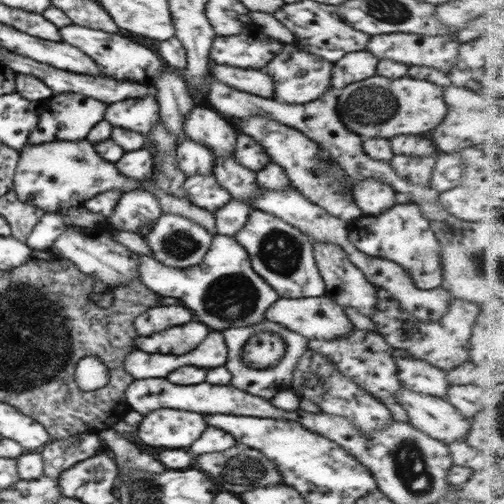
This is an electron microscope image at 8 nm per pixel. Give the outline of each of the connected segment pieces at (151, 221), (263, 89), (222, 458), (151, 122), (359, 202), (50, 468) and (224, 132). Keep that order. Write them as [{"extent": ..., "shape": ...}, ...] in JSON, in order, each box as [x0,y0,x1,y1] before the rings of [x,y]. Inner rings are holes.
[{"extent":[106,190,163,236],"shape":[[[132,190],[120,196],[119,204],[116,204],[114,213],[106,220],[106,223],[117,229],[146,236],[150,229],[155,226],[158,218],[163,214],[158,197],[154,197],[154,193],[146,190]]]},{"extent":[210,63,274,99],"shape":[[[214,63],[210,76],[212,76],[211,79],[236,87],[240,91],[274,99],[272,78],[260,70],[240,70],[232,66],[216,66]]]},{"extent":[196,444,282,493],"shape":[[[236,444],[232,448],[228,448],[226,452],[214,452],[214,454],[204,454],[196,458],[196,466],[200,470],[204,470],[206,474],[210,474],[210,478],[216,481],[217,485],[222,486],[222,490],[230,490],[231,493],[242,493],[246,490],[254,490],[260,486],[274,486],[274,484],[282,484],[282,475],[276,467],[276,463],[266,458],[262,452],[244,446],[244,444]]]},{"extent":[104,96,160,136],"shape":[[[155,96],[132,97],[108,105],[104,119],[119,130],[133,130],[146,136],[160,121],[159,104]]]},{"extent":[353,179,396,215],"shape":[[[374,179],[358,182],[353,198],[362,215],[380,215],[393,208],[396,203],[395,191],[385,183]]]},{"extent":[40,432,104,480],"shape":[[[97,432],[80,433],[66,439],[50,440],[40,450],[44,461],[44,475],[58,480],[58,476],[64,470],[104,449],[104,444]]]},{"extent":[182,104,238,158],"shape":[[[198,104],[192,107],[182,128],[186,137],[206,146],[215,158],[232,158],[238,133],[226,117],[213,108]]]}]

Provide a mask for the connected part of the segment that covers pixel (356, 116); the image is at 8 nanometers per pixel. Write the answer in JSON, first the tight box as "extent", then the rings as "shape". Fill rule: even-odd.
{"extent":[337,76,448,138],"shape":[[[372,76],[368,80],[346,85],[337,92],[338,114],[346,128],[362,137],[392,138],[396,134],[422,134],[436,128],[448,112],[444,89],[428,80],[388,80],[384,76]]]}

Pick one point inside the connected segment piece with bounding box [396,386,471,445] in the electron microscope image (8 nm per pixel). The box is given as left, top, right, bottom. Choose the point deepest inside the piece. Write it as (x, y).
(436, 417)

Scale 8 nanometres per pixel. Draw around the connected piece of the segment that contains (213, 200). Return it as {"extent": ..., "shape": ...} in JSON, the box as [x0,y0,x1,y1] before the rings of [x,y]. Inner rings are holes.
{"extent":[183,175,233,214],"shape":[[[213,175],[188,177],[183,188],[192,204],[212,214],[233,199]]]}

